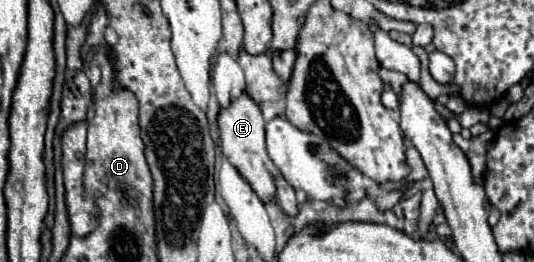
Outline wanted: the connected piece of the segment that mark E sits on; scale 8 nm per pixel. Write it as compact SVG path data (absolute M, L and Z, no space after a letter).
M242 93L236 101L232 101L232 105L228 109L222 109L218 115L218 127L220 127L220 137L222 137L222 153L224 157L238 169L238 173L242 173L242 177L246 177L246 181L250 183L250 187L254 189L254 193L258 195L258 199L262 203L270 203L276 201L276 185L274 181L278 179L280 171L276 169L276 165L270 161L268 153L266 153L266 121L262 117L260 107L246 95Z

